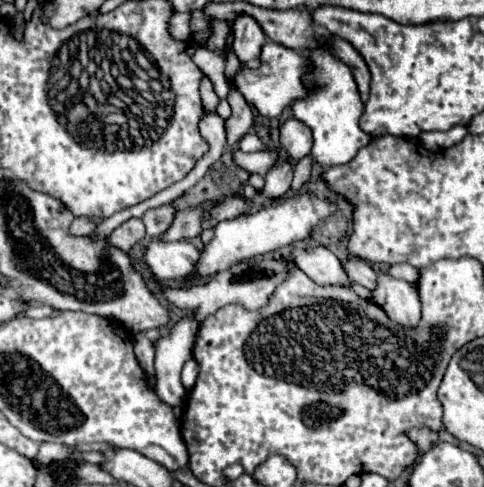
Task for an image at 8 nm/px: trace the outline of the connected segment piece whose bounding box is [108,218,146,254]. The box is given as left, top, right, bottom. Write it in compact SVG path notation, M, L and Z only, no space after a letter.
M130 218L122 226L118 226L108 240L110 240L110 246L114 246L114 248L118 248L118 250L122 250L126 254L130 254L132 246L138 244L144 236L146 236L146 230L138 228L138 218Z

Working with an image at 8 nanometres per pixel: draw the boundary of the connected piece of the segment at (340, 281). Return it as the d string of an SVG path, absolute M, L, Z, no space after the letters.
M326 246L294 250L292 260L296 260L298 268L320 286L336 284L336 286L352 288L352 282L350 282L348 274L344 272L340 260Z

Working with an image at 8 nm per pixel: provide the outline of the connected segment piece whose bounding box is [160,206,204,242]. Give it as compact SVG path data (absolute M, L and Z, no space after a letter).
M186 208L176 212L176 218L172 226L160 236L162 242L174 242L180 240L180 236L198 236L202 232L202 218L204 218L204 208Z

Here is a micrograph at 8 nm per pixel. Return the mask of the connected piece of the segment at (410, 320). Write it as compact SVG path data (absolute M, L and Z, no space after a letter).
M380 272L378 286L372 292L372 300L388 314L392 322L398 322L406 330L418 328L418 322L422 318L420 298L410 282L394 280L388 274Z

